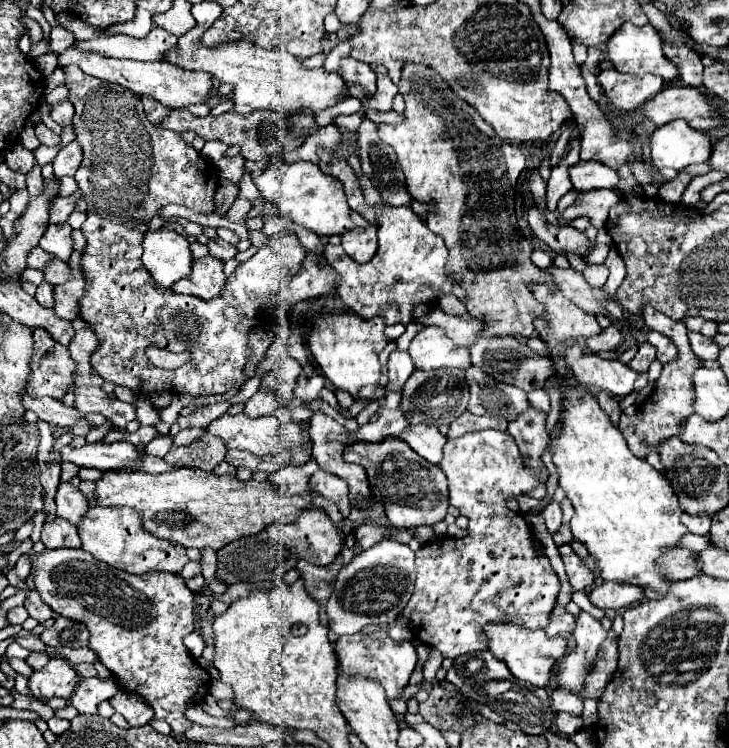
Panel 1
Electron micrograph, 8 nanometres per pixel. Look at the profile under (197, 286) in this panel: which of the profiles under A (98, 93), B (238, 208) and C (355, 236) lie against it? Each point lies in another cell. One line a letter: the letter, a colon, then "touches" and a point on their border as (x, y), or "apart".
A: touches (199, 297)
B: apart
C: apart

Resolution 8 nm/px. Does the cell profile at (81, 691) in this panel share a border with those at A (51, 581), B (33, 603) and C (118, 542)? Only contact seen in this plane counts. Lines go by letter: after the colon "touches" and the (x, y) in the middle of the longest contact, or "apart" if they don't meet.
A: touches (115, 682)
B: apart
C: apart

